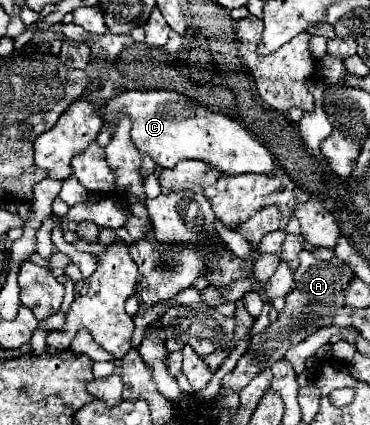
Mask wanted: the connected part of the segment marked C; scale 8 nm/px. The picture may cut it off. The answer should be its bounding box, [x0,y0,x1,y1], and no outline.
[99,91,275,175]

